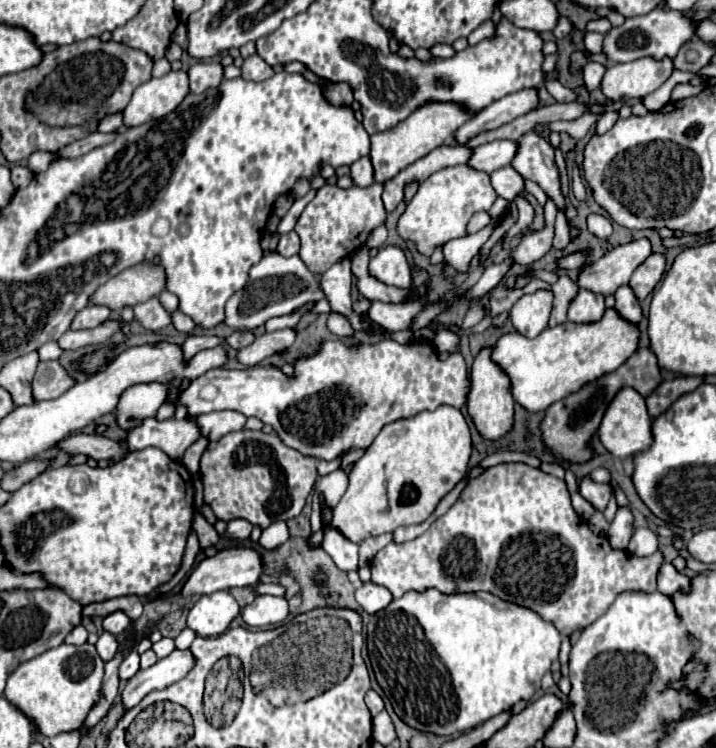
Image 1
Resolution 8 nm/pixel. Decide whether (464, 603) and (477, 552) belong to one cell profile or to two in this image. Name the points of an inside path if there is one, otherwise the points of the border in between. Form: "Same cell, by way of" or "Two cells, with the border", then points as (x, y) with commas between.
Two cells, with the border (412, 590), (425, 591), (427, 588), (436, 588), (445, 594), (485, 591), (520, 606)

